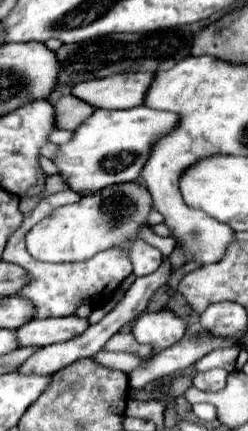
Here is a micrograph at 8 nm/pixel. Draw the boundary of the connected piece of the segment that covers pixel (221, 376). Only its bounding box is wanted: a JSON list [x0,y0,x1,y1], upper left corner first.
[192,368,228,392]

